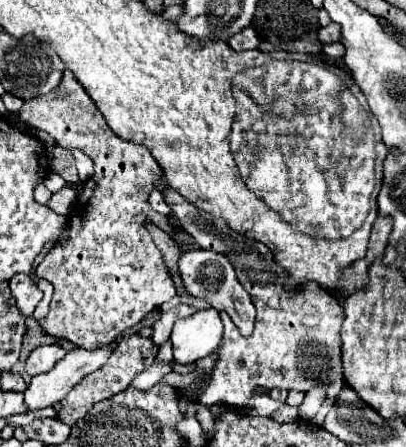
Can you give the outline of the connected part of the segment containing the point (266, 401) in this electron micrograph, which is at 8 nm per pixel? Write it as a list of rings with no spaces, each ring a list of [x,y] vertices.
[[[267,394],[263,396],[253,396],[249,402],[247,402],[247,412],[251,416],[271,416],[281,404],[271,400]]]

